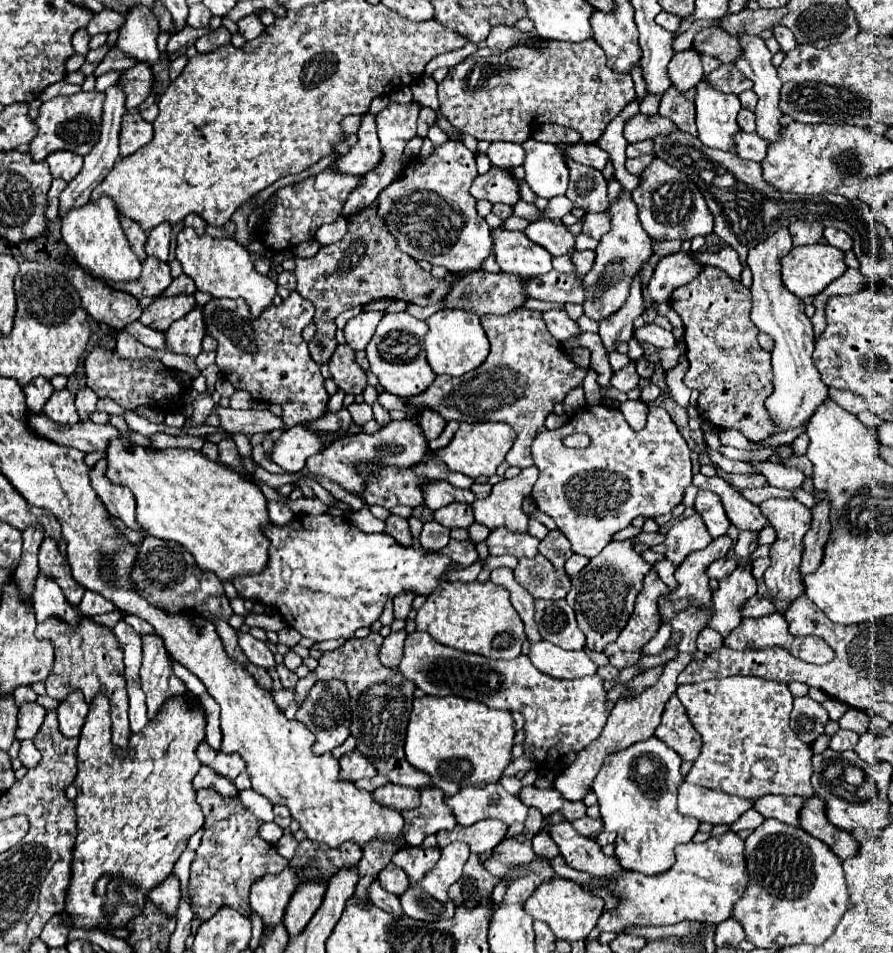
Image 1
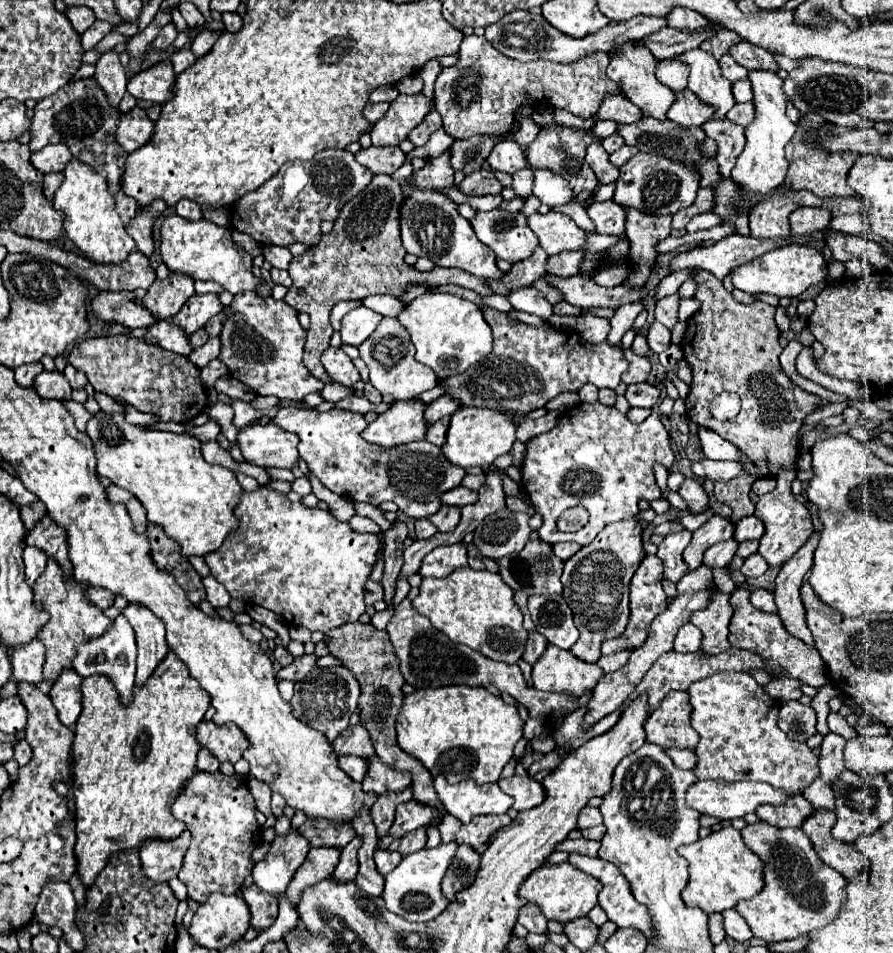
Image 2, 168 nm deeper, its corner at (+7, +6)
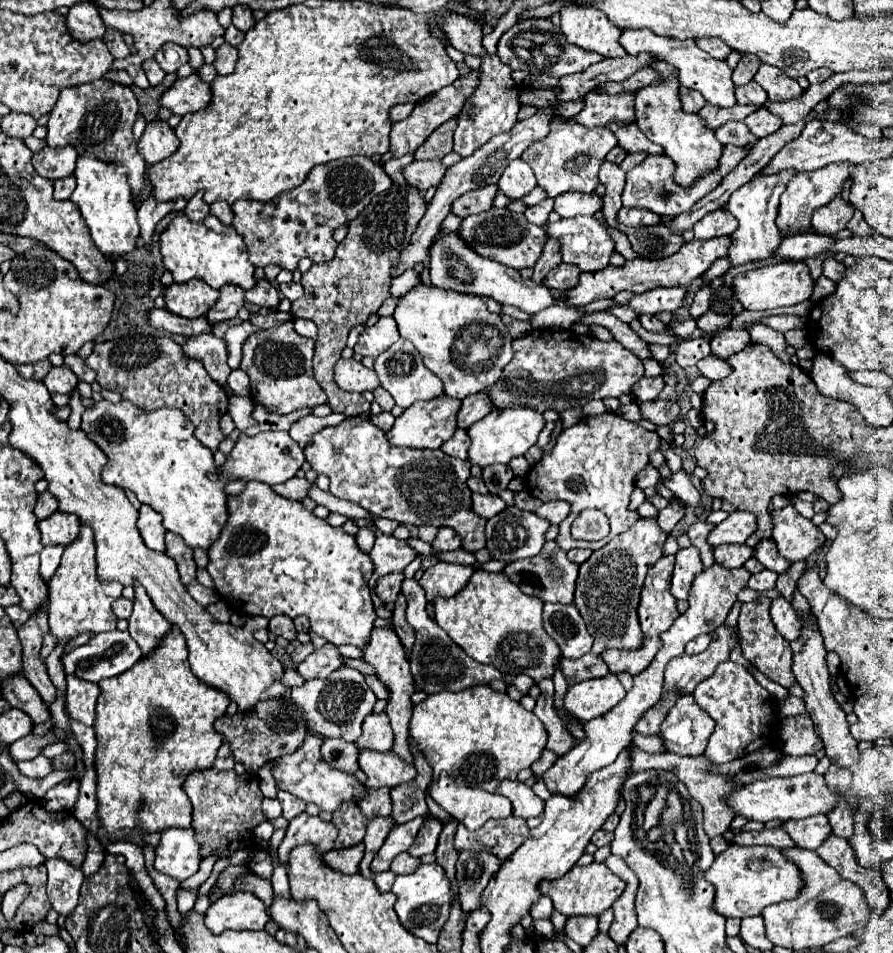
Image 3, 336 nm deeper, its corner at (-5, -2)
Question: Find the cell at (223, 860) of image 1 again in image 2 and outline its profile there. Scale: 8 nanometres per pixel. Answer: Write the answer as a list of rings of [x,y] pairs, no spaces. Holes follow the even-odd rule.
[[[196,772],[194,778],[188,780],[184,794],[172,804],[172,814],[178,820],[182,820],[192,834],[192,844],[184,856],[184,864],[182,864],[182,870],[178,874],[178,878],[188,888],[188,896],[194,902],[204,904],[212,892],[222,892],[228,896],[234,894],[240,888],[240,884],[244,882],[244,878],[252,872],[252,868],[254,868],[252,852],[262,842],[262,832],[260,832],[262,828],[258,826],[256,816],[254,816],[256,802],[248,790],[248,784],[244,780],[236,782],[236,778],[228,778],[222,772],[216,772],[216,774]]]

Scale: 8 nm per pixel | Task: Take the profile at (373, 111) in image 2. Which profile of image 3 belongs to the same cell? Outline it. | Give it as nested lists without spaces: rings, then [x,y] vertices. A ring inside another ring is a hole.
[[[398,104],[398,106],[394,106],[394,108],[390,110],[392,122],[400,122],[400,120],[408,118],[410,112],[412,112],[412,108],[414,108],[414,104]]]

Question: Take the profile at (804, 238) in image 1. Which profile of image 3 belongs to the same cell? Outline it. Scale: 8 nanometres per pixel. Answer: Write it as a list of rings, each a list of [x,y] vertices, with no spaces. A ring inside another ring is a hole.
[[[834,198],[830,204],[818,208],[812,216],[812,228],[818,234],[828,234],[834,236],[836,232],[840,232],[842,228],[846,228],[848,220],[852,218],[854,208],[842,200],[842,198]]]

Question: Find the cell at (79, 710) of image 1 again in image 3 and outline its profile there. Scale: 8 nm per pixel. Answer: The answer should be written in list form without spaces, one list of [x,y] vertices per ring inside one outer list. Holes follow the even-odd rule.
[[[66,676],[68,682],[68,712],[78,722],[92,726],[96,718],[96,700],[100,696],[98,684],[90,684],[76,676]]]

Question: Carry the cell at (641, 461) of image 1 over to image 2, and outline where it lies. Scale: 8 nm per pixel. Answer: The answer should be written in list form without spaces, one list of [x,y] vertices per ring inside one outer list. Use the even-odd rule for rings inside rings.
[[[600,402],[580,404],[578,408],[574,406],[566,410],[556,428],[528,440],[526,448],[528,454],[520,468],[522,486],[534,504],[534,510],[544,518],[538,534],[540,540],[548,544],[572,540],[586,546],[604,526],[638,516],[640,500],[652,502],[662,498],[654,478],[654,466],[662,464],[672,472],[672,466],[676,464],[670,436],[656,412],[652,412],[642,424],[632,424],[622,412]],[[572,506],[584,506],[588,510],[588,524],[578,532],[558,532],[558,516]]]

